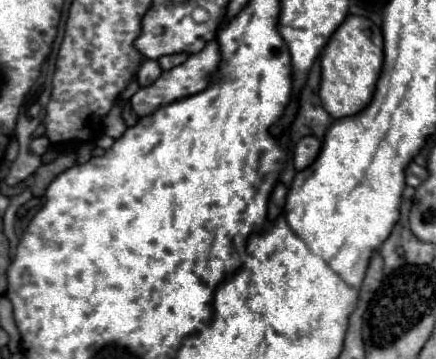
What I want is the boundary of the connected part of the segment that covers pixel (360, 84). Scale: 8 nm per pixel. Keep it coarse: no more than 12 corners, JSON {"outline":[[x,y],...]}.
{"outline":[[347,16],[321,54],[323,108],[361,112],[383,66],[379,28]]}

